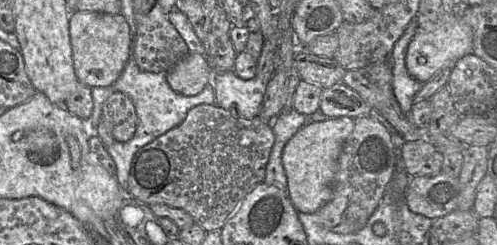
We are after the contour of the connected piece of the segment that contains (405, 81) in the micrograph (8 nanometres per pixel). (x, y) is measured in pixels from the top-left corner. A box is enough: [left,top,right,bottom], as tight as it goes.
[390,16,422,117]

